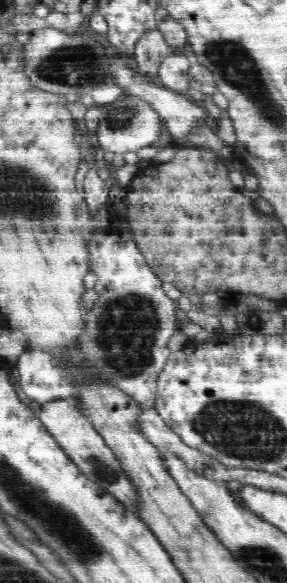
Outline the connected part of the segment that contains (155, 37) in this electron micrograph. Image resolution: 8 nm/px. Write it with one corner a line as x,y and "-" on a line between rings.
154,28
138,39
132,56
136,59
139,73
148,74
154,79
160,64
168,57
171,50
162,32

